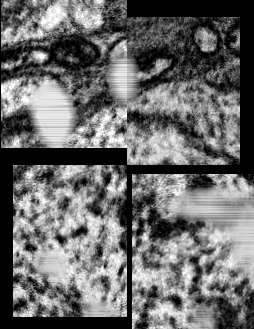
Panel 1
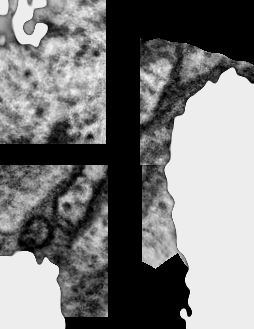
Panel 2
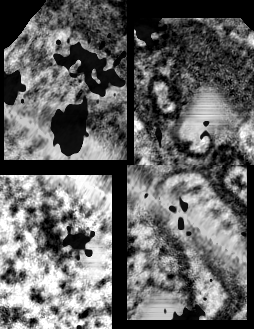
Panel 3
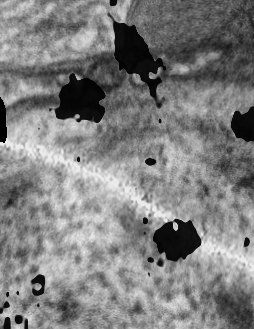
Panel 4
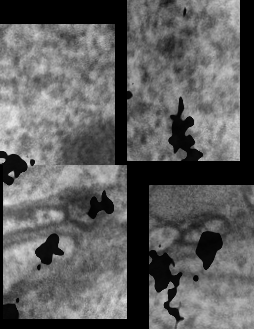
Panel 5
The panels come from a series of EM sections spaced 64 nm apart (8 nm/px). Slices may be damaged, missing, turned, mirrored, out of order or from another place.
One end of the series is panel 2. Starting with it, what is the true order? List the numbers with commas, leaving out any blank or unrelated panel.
2, 3, 4, 1, 5

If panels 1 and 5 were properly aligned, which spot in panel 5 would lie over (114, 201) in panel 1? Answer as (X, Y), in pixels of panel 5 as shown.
(233, 36)

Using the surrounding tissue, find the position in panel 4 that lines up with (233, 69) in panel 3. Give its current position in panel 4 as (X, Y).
(160, 4)

